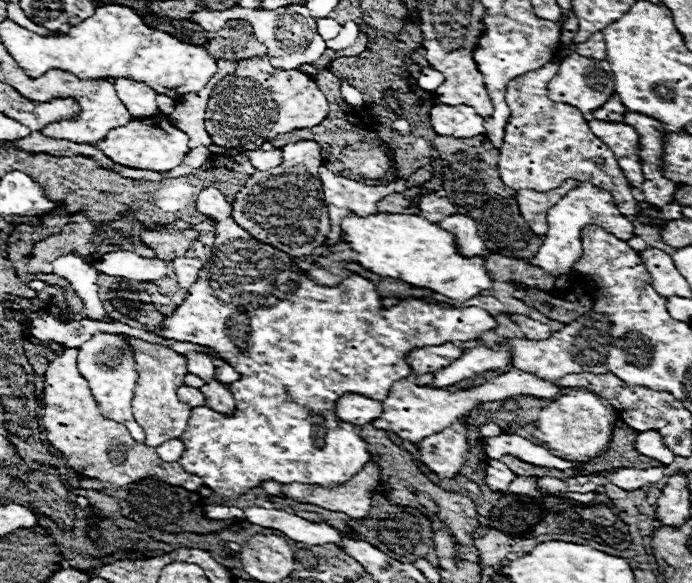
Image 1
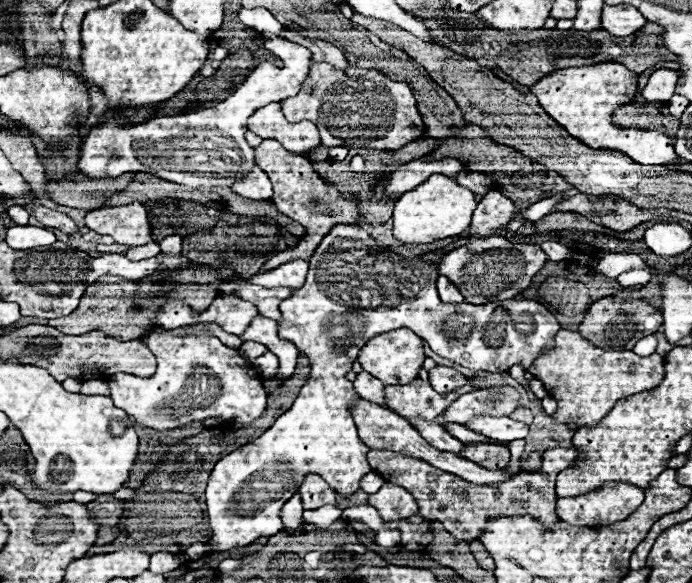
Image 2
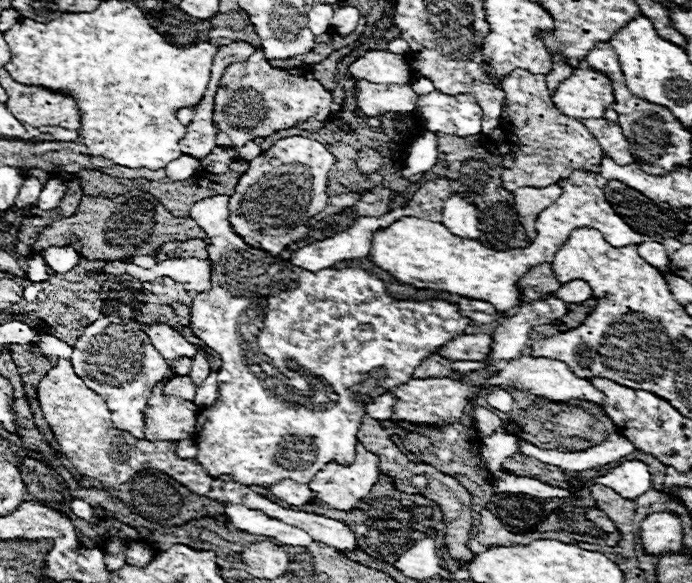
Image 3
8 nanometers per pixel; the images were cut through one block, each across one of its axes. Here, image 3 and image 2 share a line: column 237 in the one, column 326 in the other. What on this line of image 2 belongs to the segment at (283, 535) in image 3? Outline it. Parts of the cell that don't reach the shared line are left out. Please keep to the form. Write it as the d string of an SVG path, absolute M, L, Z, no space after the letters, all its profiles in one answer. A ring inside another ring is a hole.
M320 506L314 510L304 510L304 522L306 524L314 524L318 528L328 528L334 520L338 520L342 514L342 510L338 506Z

